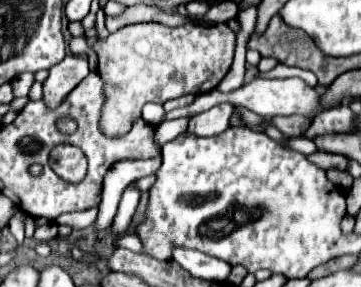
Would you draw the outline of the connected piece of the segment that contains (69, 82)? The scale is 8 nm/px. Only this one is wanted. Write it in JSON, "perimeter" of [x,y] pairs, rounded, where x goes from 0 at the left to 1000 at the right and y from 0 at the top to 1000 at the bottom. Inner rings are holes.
{"perimeter":[[[180,199],[163,226],[136,240],[136,268],[119,289],[119,352],[136,380],[163,373],[186,331],[247,261],[241,206]]]}

